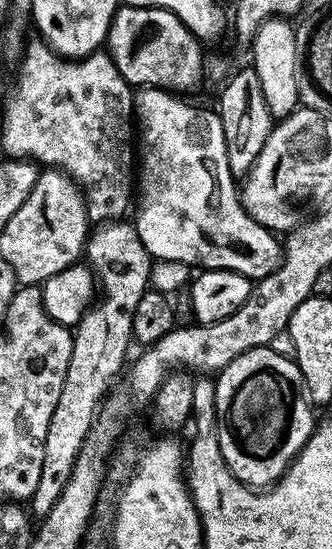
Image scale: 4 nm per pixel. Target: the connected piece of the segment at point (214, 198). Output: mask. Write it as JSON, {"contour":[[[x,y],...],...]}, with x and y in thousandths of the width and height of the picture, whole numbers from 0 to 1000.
{"contour":[[[413,158],[398,177],[398,200],[407,217],[416,220],[419,233],[416,284],[422,277],[422,306],[416,299],[416,372],[422,364],[422,381],[413,383],[410,395],[404,395],[416,434],[428,434],[428,448],[440,448],[446,461],[473,475],[533,474],[569,485],[605,481],[599,486],[614,492],[666,488],[684,495],[729,499],[744,510],[762,514],[801,506],[813,499],[825,499],[825,492],[837,492],[849,472],[846,439],[837,435],[834,424],[819,423],[810,415],[792,415],[774,401],[753,397],[723,372],[717,335],[693,310],[693,295],[681,295],[681,251],[669,237],[660,202],[639,199],[636,204],[627,197],[587,197],[584,191],[563,189],[554,182],[563,180],[545,179],[515,166],[497,166],[491,160],[470,158]]]}

